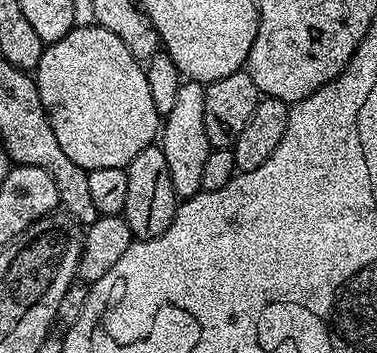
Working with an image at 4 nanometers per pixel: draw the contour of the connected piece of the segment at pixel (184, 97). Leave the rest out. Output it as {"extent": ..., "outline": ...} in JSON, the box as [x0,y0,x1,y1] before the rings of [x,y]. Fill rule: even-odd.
{"extent":[158,81,213,201],"outline":[[[191,81],[181,82],[177,99],[170,113],[163,116],[162,130],[158,135],[158,146],[166,153],[166,165],[170,168],[170,181],[174,185],[177,200],[186,201],[201,191],[202,168],[206,157],[213,151],[206,137],[206,113],[204,112],[205,84]]]}

